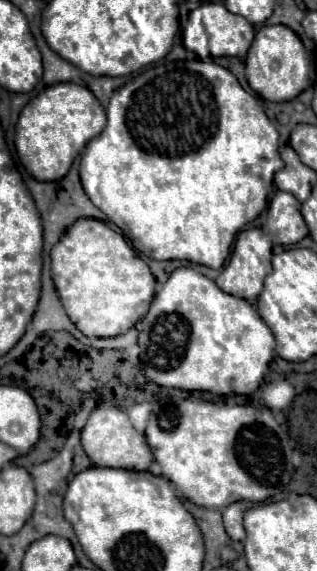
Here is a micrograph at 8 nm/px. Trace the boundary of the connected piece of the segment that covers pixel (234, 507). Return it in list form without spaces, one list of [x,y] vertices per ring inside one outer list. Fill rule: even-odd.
[[[233,502],[223,510],[223,522],[225,530],[231,540],[243,542],[245,538],[245,528],[243,528],[243,512],[245,512],[245,502]]]

